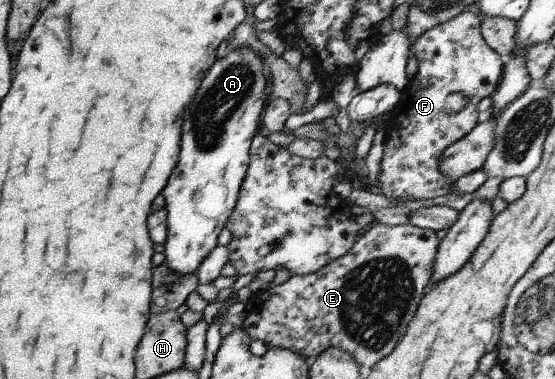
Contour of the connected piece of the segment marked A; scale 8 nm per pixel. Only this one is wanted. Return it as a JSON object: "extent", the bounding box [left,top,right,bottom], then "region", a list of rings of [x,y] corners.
{"extent":[163,48,269,277],"region":[[[249,48],[237,49],[214,62],[210,72],[202,80],[198,94],[188,106],[182,124],[180,160],[164,188],[168,230],[163,254],[165,266],[171,271],[169,275],[182,277],[196,273],[206,256],[217,246],[218,236],[234,211],[247,174],[251,145],[262,124],[262,111],[269,101],[268,82],[264,62]]]}

